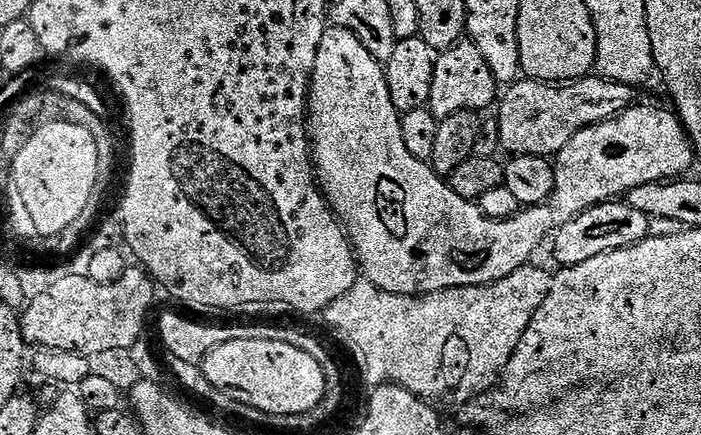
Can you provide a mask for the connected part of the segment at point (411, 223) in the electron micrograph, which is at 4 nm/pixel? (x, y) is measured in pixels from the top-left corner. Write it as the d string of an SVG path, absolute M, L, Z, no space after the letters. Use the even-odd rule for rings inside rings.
M336 30L333 33L333 36L332 33L325 35L316 59L316 66L312 71L312 82L308 89L306 123L310 133L314 172L318 177L322 195L327 200L333 216L339 220L340 227L344 229L344 235L348 237L352 245L353 253L363 275L364 272L368 275L365 276L367 283L373 284L381 292L389 292L401 298L436 298L441 294L455 293L452 292L455 288L491 289L496 286L496 278L503 278L505 282L511 281L511 276L515 272L519 273L524 270L524 256L528 256L528 252L532 252L532 248L536 248L536 240L540 240L540 207L521 211L519 215L510 220L491 220L489 216L480 211L473 201L462 199L455 187L437 176L431 167L411 158L404 158L408 156L408 147L404 141L406 128L405 125L400 125L402 117L390 98L390 86L388 85L385 65L379 64L374 58L374 54L370 54L370 50L366 50L366 46L362 46L362 42L358 42L358 38L354 38L349 32ZM388 156L402 156L404 160L388 161Z

